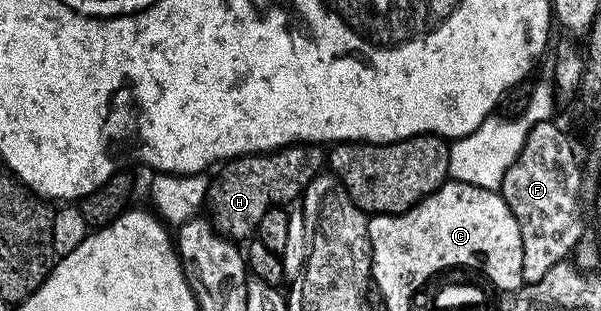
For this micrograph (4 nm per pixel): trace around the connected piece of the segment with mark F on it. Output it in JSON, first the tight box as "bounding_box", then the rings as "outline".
{"bounding_box":[501,119,583,284],"outline":[[[554,119],[537,122],[525,138],[521,154],[505,170],[501,195],[521,230],[524,284],[541,282],[553,266],[564,263],[576,251],[583,237],[583,208],[579,205],[579,191],[583,176],[571,140],[555,125]]]}

